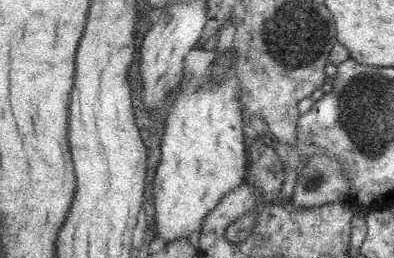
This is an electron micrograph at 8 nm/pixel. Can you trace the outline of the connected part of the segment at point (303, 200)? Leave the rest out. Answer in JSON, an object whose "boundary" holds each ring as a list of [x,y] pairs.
{"boundary":[[[327,154],[310,155],[305,164],[300,164],[297,169],[297,179],[291,198],[293,205],[299,208],[315,208],[328,203],[343,202],[349,193],[349,180],[343,176],[341,162],[335,156]]]}

